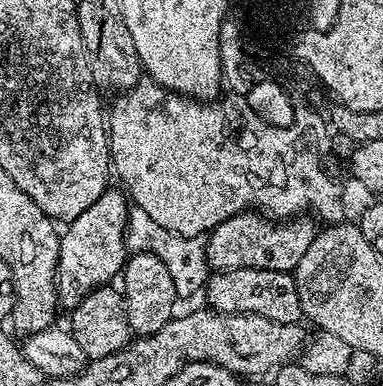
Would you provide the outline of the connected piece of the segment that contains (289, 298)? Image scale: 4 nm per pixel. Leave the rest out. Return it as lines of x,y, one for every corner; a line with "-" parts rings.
228,270
215,271
204,285
205,303
215,312
228,314
260,314
264,318
272,318
272,322
281,324
297,324
303,319
300,306
300,294
296,294
296,282
289,272
276,270

